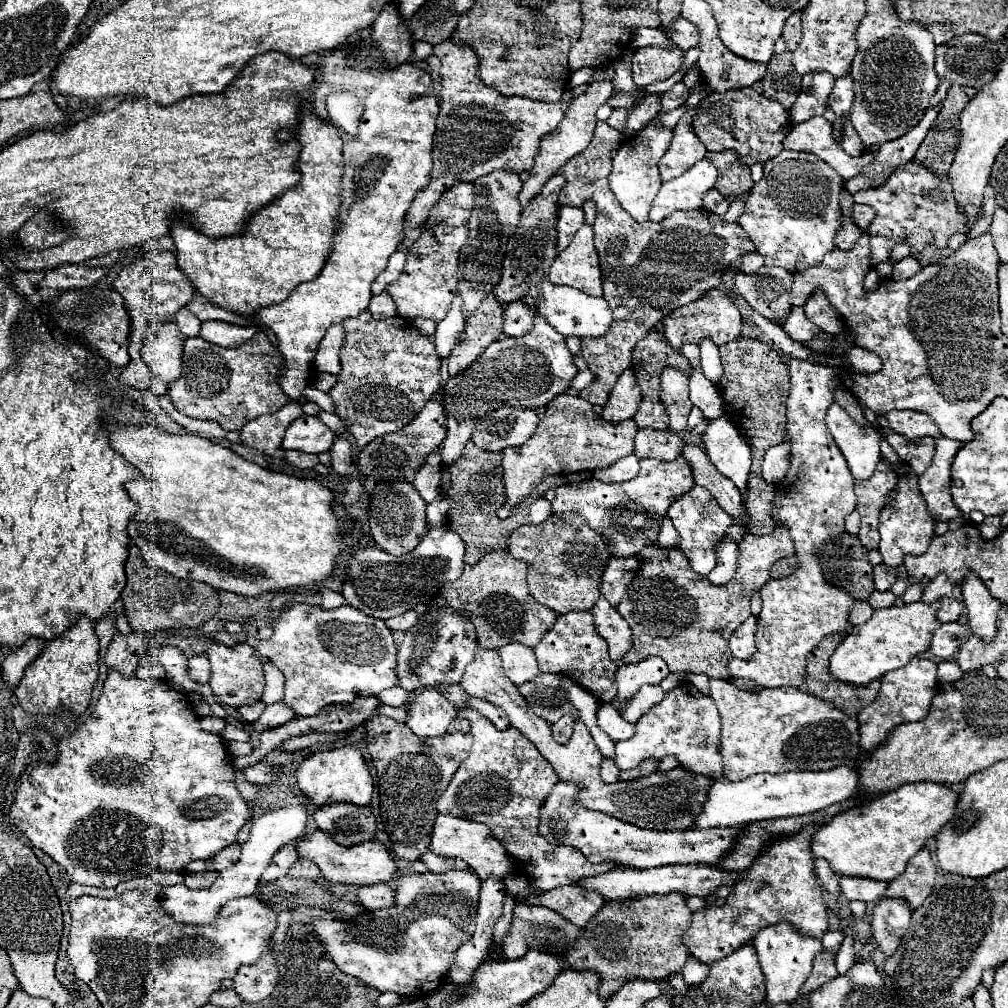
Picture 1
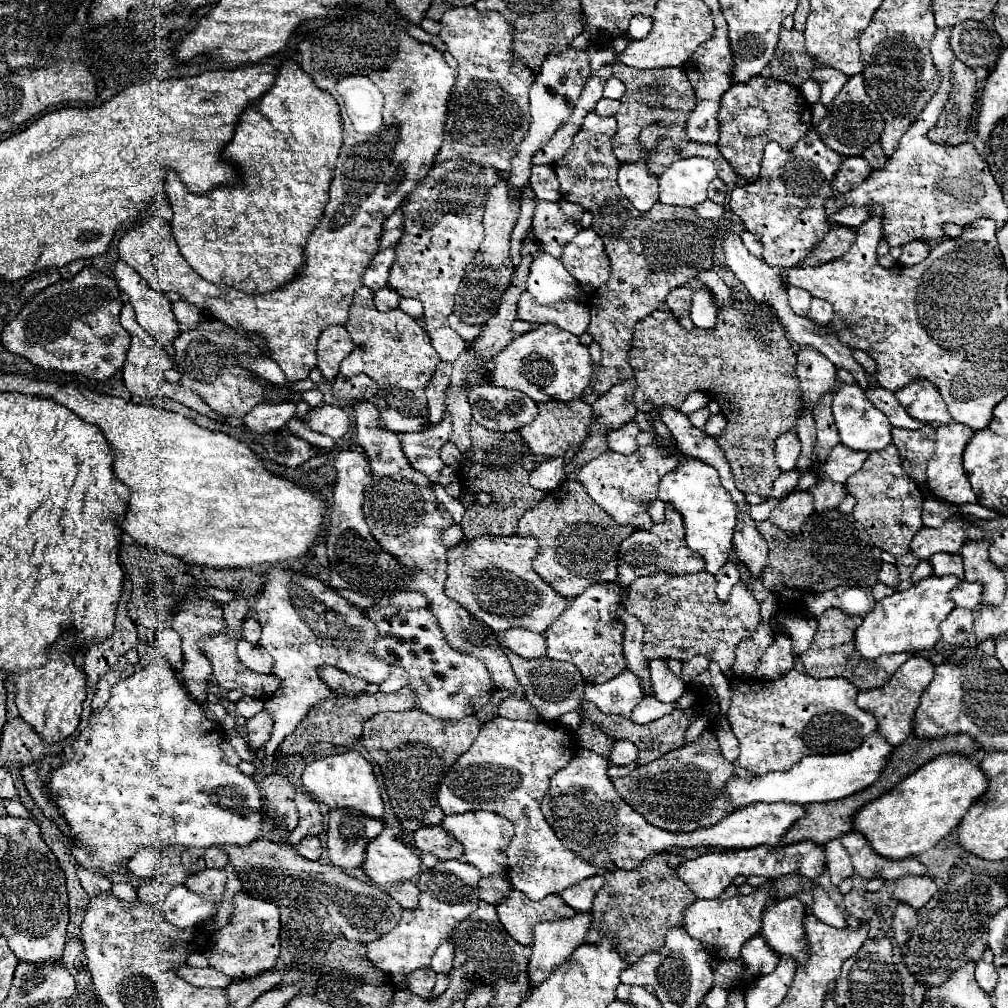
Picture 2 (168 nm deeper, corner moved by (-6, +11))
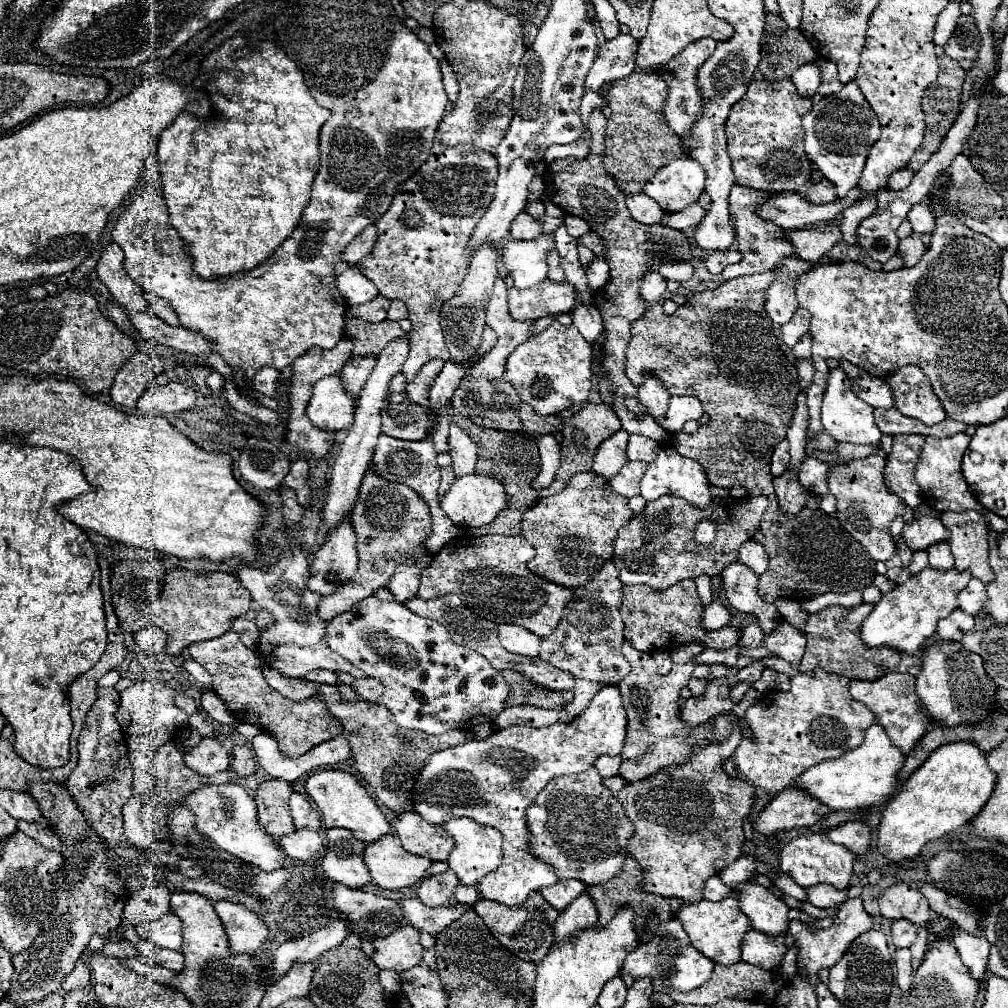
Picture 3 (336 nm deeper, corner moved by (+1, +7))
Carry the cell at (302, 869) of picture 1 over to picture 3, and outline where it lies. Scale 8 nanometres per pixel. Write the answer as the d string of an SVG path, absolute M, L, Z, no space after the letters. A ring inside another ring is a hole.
M295 830L293 834L287 834L287 838L279 842L287 856L295 860L303 860L303 862L313 858L323 846L323 838L315 830Z

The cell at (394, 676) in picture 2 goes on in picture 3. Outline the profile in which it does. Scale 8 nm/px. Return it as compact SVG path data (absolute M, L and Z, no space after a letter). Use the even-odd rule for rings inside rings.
M363 678L363 680L353 680L351 688L357 692L367 702L379 702L383 694L383 684L377 678Z

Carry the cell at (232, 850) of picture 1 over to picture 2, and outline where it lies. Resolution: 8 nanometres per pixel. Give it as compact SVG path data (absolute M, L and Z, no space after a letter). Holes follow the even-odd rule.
M216 846L210 848L210 850L206 850L204 860L206 860L206 866L208 866L208 868L224 868L224 866L228 864L226 852L224 852L222 848L216 848Z

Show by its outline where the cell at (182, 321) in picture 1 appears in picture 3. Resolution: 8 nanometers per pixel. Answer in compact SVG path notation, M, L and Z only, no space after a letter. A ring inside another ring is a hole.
M157 298L157 302L149 304L147 312L157 314L157 316L159 316L161 320L165 320L169 326L179 326L179 318L177 318L177 314L173 312L171 304L169 304L167 300L163 300L163 298Z

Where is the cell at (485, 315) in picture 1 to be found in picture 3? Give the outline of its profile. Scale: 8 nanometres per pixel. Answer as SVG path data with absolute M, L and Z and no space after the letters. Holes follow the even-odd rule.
M451 426L449 432L449 448L453 458L453 470L457 476L473 474L477 462L477 446L475 442L457 426Z

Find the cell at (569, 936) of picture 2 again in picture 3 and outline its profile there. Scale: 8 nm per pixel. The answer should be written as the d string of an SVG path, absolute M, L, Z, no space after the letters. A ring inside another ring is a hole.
M583 892L579 898L575 898L575 902L571 902L571 906L561 910L561 914L555 922L555 942L565 940L567 936L571 936L577 930L595 926L597 918L599 918L599 912L595 910L591 896L587 892Z

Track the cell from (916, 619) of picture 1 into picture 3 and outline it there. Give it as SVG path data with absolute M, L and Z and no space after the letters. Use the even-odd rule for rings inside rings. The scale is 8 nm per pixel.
M923 568L919 574L913 574L907 582L895 586L889 594L875 604L875 610L861 626L861 638L867 646L891 646L907 654L921 652L925 640L937 630L937 622L947 618L955 608L959 608L957 594L967 586L971 574L967 570L935 570Z

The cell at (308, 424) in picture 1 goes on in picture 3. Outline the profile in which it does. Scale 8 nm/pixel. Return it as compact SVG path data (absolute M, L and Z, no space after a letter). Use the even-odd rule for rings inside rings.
M331 374L321 378L313 386L313 396L307 406L307 416L321 430L343 430L353 424L355 414L355 398L347 394L341 374Z

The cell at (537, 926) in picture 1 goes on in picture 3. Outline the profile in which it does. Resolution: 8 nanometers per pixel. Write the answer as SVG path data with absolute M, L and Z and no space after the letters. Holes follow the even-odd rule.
M539 892L529 894L527 902L519 904L519 906L503 906L499 902L491 902L491 900L479 900L475 902L473 910L479 914L479 918L487 924L489 932L515 956L527 960L527 962L539 962L545 958L545 954L549 952L549 948L553 946L553 924L559 916L559 910L555 910ZM521 946L525 946L523 950L539 950L539 952L521 952Z

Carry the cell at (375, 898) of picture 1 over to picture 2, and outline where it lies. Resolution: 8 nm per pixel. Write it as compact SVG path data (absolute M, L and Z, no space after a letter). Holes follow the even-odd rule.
M398 882L388 888L388 894L402 906L402 908L416 908L418 906L418 886L412 882Z

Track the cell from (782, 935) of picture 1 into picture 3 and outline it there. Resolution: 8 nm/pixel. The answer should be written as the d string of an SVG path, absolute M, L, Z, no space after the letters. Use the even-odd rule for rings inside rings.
M749 880L739 884L735 892L737 892L739 908L751 920L751 926L755 926L757 930L769 936L779 936L789 928L789 920L787 920L789 906L781 898L777 898L771 890L753 884Z

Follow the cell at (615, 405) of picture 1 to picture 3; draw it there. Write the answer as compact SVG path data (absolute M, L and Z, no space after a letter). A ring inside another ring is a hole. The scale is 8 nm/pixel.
M587 404L575 416L571 416L563 426L561 466L555 474L555 482L553 482L555 490L561 492L571 476L575 476L579 472L589 472L593 466L593 456L595 456L595 450L599 448L599 444L603 440L607 440L609 436L613 436L619 428L621 428L621 422L619 422L617 414L611 408L607 408L605 404Z

